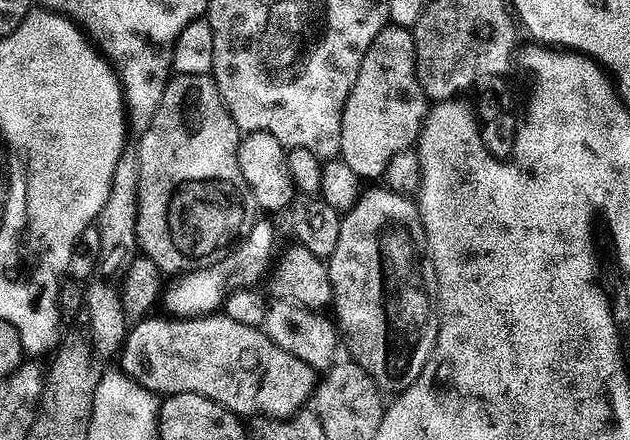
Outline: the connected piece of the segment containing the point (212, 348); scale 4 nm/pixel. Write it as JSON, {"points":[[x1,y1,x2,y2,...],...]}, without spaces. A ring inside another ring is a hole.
{"points":[[224,313,196,317,155,316,132,324,117,354,117,361,123,364,122,372,152,393,162,396,187,393,205,395,238,417,290,417,312,396,317,381,316,372,303,360,277,347,262,328,236,323]]}

